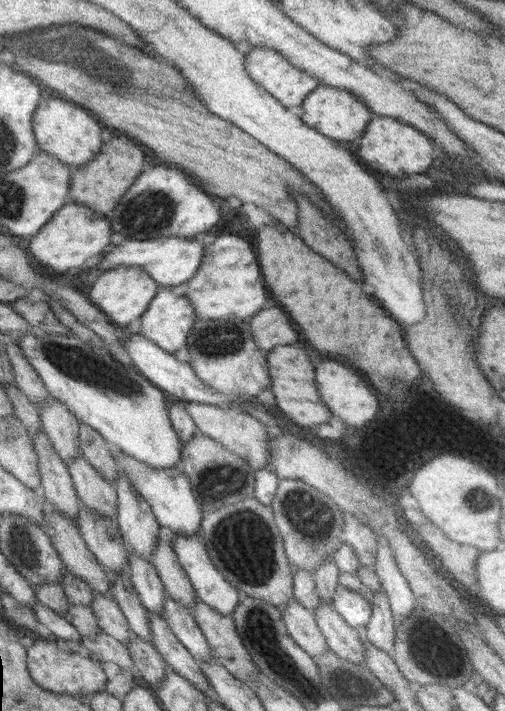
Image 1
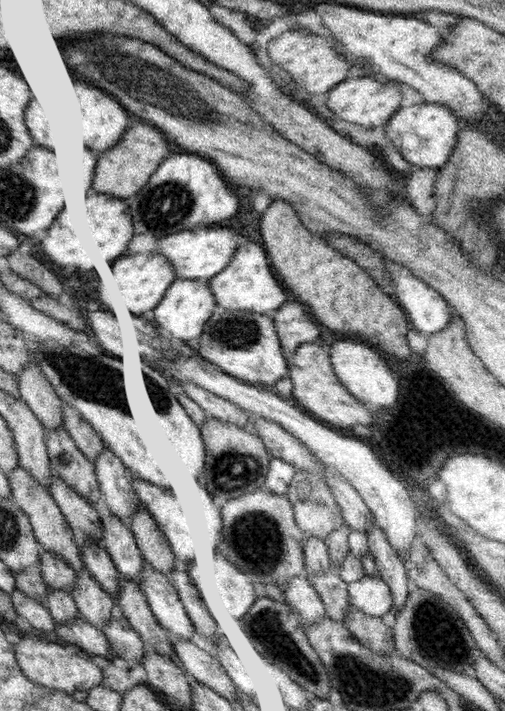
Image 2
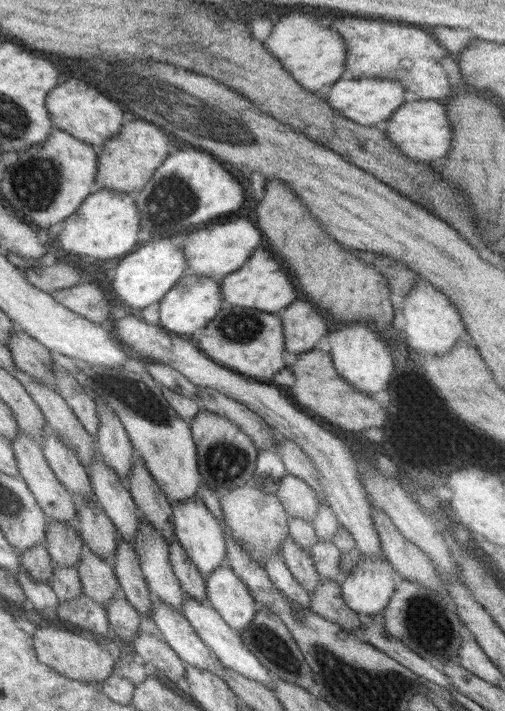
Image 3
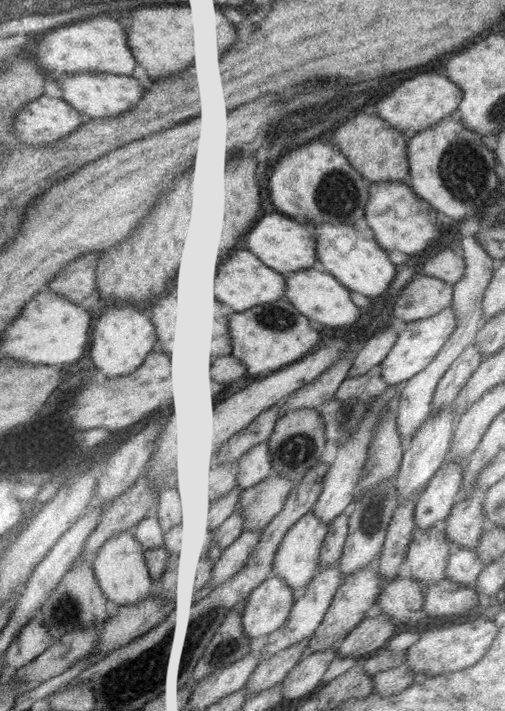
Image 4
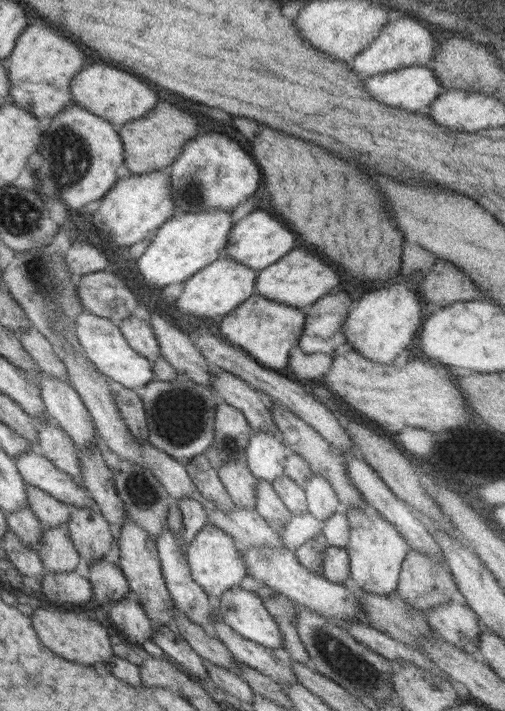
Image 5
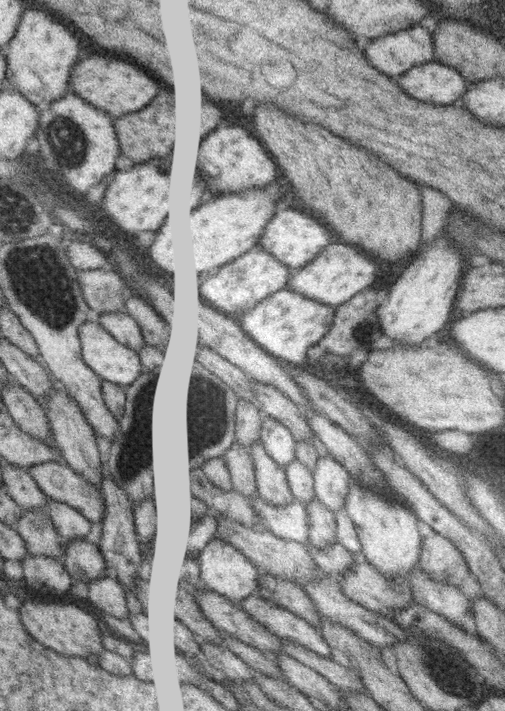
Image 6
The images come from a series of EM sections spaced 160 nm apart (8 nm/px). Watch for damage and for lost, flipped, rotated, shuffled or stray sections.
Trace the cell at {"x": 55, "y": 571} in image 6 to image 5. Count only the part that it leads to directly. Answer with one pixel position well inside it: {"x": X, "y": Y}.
{"x": 70, "y": 589}

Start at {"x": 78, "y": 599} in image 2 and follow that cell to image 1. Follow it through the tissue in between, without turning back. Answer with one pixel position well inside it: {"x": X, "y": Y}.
{"x": 105, "y": 609}

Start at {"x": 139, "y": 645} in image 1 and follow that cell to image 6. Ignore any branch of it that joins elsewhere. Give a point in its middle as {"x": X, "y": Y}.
{"x": 85, "y": 562}

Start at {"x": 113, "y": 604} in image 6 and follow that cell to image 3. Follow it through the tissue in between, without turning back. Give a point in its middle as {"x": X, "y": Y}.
{"x": 170, "y": 669}

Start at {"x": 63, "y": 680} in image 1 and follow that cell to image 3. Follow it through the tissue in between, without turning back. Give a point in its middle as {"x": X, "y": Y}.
{"x": 83, "y": 660}

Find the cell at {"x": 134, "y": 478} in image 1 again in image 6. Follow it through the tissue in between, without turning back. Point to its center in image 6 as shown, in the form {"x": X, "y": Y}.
{"x": 225, "y": 569}

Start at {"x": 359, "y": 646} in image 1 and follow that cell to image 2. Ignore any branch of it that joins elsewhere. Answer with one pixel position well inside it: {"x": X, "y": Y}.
{"x": 333, "y": 591}

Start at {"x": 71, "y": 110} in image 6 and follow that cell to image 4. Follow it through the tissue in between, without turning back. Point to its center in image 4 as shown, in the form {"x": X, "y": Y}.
{"x": 449, "y": 166}

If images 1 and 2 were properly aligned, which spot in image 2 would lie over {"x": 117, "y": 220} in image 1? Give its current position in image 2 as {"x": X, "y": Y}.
{"x": 124, "y": 218}

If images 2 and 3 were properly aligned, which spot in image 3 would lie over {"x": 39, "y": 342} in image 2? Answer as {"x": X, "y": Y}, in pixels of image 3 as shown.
{"x": 44, "y": 340}

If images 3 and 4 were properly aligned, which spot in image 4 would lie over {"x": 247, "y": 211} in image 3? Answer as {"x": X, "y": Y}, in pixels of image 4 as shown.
{"x": 272, "y": 211}

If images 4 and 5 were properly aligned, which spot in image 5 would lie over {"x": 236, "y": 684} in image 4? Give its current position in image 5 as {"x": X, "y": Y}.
{"x": 270, "y": 684}

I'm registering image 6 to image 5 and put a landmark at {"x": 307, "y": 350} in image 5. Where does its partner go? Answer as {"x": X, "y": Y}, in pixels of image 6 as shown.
{"x": 320, "y": 350}

